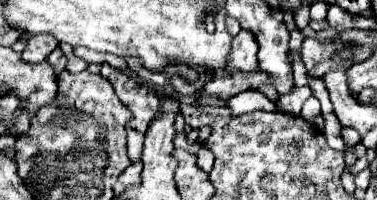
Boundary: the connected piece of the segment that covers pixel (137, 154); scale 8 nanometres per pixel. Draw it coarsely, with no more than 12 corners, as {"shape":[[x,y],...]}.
{"shape":[[102,65],[116,97],[132,111],[126,125],[130,163],[142,159],[144,135],[158,115],[146,83]]}

